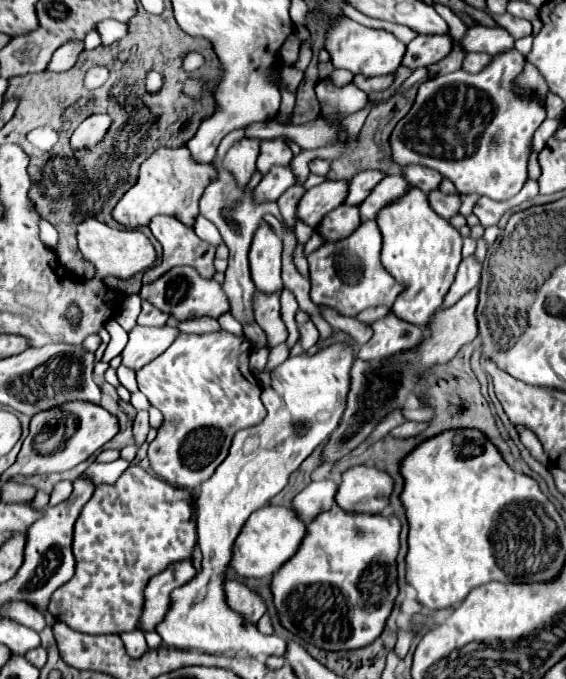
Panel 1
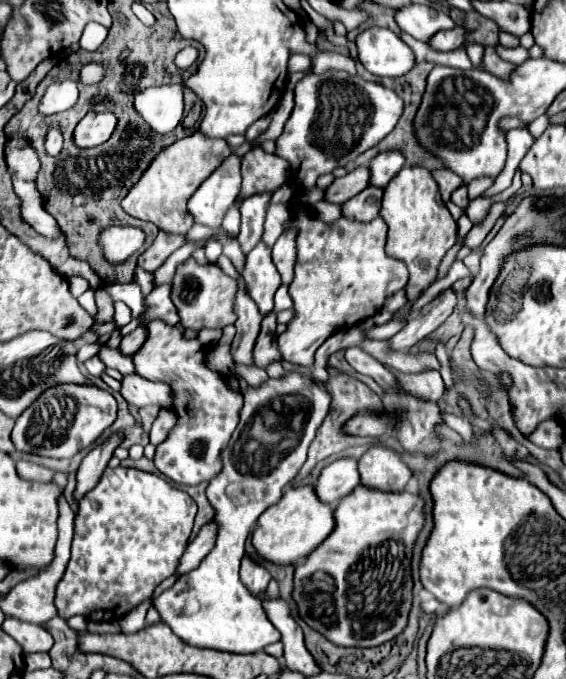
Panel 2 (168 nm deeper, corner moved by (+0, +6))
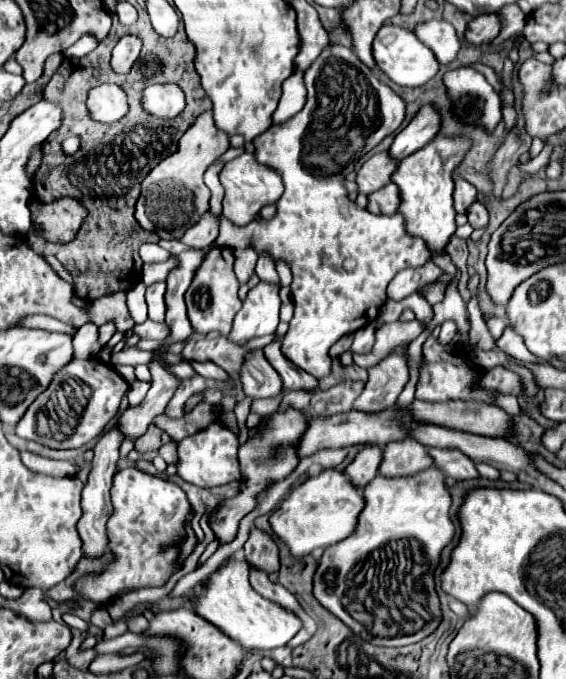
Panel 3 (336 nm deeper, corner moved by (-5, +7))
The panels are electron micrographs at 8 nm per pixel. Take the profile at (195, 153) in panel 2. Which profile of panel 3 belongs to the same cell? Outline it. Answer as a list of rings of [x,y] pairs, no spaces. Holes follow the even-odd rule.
[[[205,111],[181,137],[173,155],[163,159],[141,183],[141,197],[137,201],[135,217],[143,229],[155,231],[161,239],[181,239],[181,235],[195,225],[199,215],[209,207],[209,189],[203,187],[203,173],[229,149],[229,135],[219,131],[213,123],[211,111]]]

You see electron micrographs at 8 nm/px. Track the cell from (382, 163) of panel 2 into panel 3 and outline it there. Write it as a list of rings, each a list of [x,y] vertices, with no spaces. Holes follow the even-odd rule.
[[[425,105],[413,119],[411,123],[395,137],[389,155],[397,161],[405,159],[407,155],[419,151],[421,147],[425,147],[431,139],[435,139],[437,131],[439,131],[439,123],[441,117],[435,111],[435,107]]]

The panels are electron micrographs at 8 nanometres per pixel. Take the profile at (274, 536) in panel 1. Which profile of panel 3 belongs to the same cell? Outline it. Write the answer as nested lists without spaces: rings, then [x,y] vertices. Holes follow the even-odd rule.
[[[325,469],[325,473],[319,473],[315,477],[309,477],[307,481],[303,481],[301,485],[297,485],[289,497],[285,497],[285,501],[271,513],[269,523],[273,533],[289,547],[293,557],[305,557],[309,555],[313,549],[319,547],[329,547],[333,543],[339,543],[341,539],[349,537],[357,525],[357,515],[363,509],[363,495],[359,489],[355,489],[349,479],[341,473],[341,471],[333,471],[333,469]]]

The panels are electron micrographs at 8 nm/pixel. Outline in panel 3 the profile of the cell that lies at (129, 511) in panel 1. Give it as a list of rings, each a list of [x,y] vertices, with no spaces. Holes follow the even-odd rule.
[[[133,467],[115,473],[111,497],[113,513],[107,521],[107,533],[113,561],[109,561],[99,575],[87,573],[73,583],[73,589],[81,599],[89,599],[97,605],[113,603],[123,591],[163,587],[183,567],[179,557],[187,539],[185,525],[191,523],[195,515],[185,491],[179,485]]]

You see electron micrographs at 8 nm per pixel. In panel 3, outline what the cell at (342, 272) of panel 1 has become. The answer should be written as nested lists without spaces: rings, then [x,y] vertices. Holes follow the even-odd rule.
[[[329,45],[305,71],[307,101],[305,107],[281,125],[269,127],[255,143],[255,157],[259,163],[273,167],[281,173],[285,191],[277,201],[277,213],[273,219],[259,219],[237,229],[229,221],[221,221],[217,237],[219,247],[245,247],[255,245],[261,253],[267,249],[273,259],[285,259],[293,271],[291,295],[295,315],[289,321],[289,331],[283,337],[281,351],[297,367],[311,373],[315,379],[331,373],[329,347],[347,333],[371,325],[377,321],[383,303],[387,301],[387,285],[393,277],[407,267],[421,267],[429,259],[429,249],[419,237],[411,237],[405,231],[405,219],[395,215],[373,215],[367,209],[359,209],[347,199],[343,189],[345,171],[353,171],[353,163],[379,145],[387,135],[399,129],[405,119],[405,101],[385,83],[381,83],[373,71],[347,47]]]

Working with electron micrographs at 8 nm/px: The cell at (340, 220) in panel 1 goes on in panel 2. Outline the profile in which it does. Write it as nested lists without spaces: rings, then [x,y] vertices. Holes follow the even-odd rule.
[[[368,186],[356,198],[350,198],[342,204],[344,216],[358,222],[370,222],[380,214],[382,208],[382,188]]]

